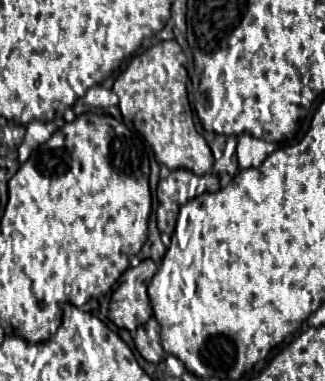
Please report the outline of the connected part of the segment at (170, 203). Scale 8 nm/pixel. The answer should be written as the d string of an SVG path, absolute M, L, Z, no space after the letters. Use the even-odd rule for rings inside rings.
M177 169L166 179L159 181L157 186L158 208L156 210L157 227L163 234L173 234L179 208L203 194L219 189L219 178L215 174L195 175L188 169Z

